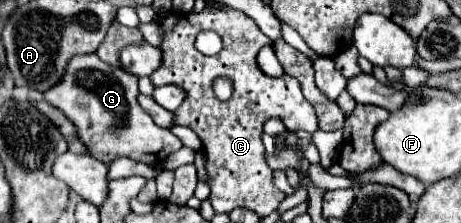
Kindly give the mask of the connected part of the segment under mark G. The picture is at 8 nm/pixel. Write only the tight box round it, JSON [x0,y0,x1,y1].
[43,54,183,166]

